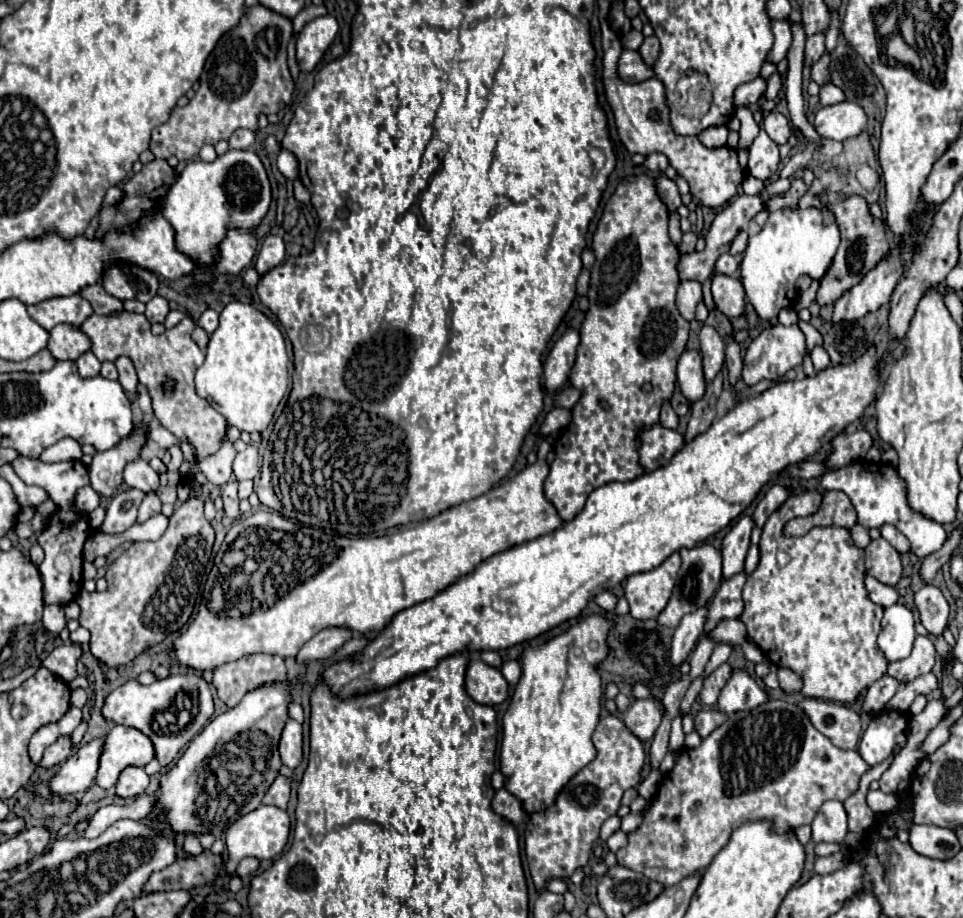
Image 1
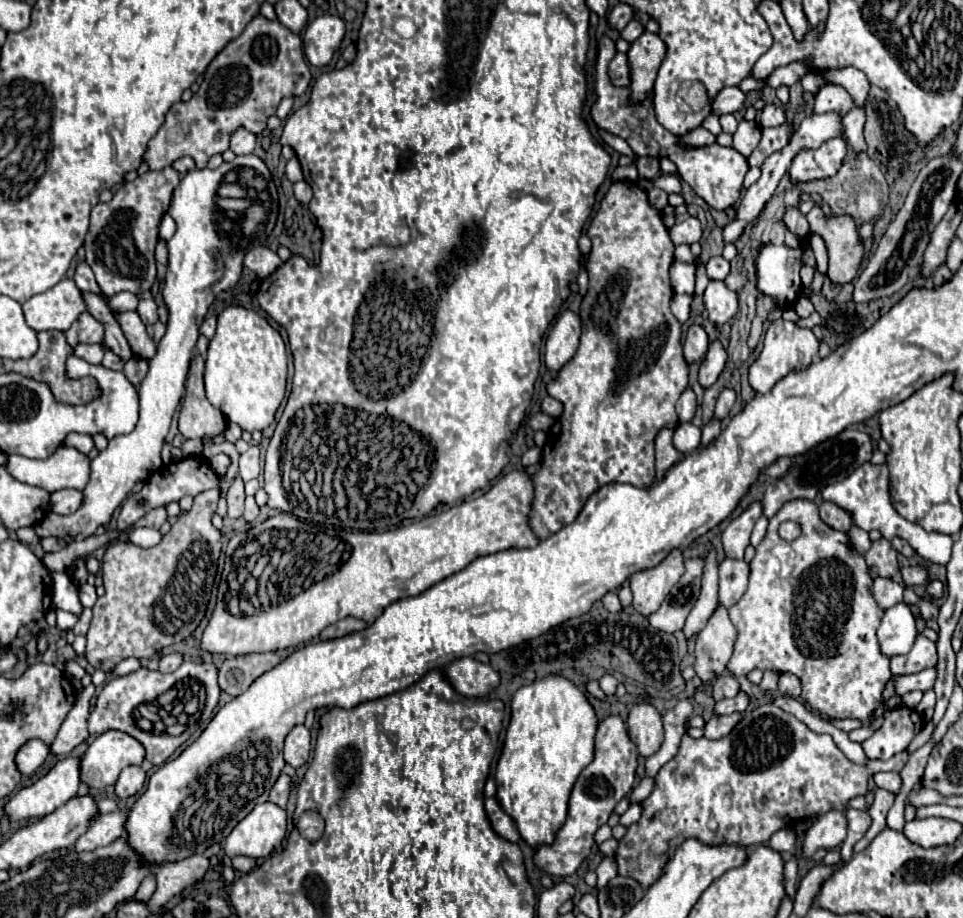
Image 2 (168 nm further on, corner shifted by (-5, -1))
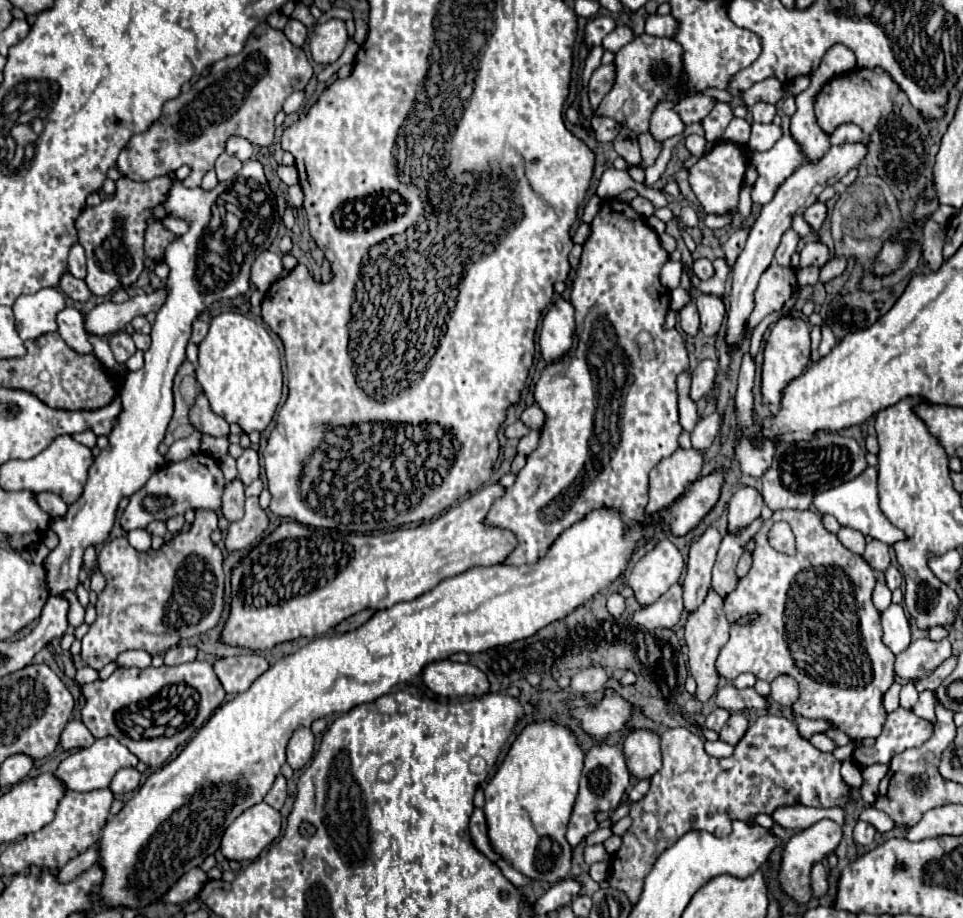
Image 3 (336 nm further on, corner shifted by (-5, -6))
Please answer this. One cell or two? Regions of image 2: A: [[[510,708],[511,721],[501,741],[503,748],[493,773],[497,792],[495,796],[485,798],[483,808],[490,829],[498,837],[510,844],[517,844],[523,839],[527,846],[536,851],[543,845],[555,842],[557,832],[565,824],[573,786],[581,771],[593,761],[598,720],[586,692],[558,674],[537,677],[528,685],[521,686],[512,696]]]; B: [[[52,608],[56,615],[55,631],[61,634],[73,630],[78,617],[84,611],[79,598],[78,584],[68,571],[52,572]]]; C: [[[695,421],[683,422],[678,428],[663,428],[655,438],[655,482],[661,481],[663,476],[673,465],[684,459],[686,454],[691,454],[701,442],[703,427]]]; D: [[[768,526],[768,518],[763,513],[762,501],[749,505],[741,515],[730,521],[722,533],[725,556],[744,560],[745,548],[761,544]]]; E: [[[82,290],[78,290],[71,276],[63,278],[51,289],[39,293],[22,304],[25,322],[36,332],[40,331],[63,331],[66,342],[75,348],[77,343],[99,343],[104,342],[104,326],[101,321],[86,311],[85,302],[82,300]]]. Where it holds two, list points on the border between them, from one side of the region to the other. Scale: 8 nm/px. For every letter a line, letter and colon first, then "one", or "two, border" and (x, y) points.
A: two, border (494, 796), (500, 808), (512, 820), (520, 838)
B: two, border (52, 607), (61, 608), (77, 617)
C: two, border (674, 429), (671, 438), (672, 443), (685, 454)
D: two, border (763, 513), (753, 525), (749, 536), (750, 543)
E: two, border (85, 309), (74, 321), (65, 332)

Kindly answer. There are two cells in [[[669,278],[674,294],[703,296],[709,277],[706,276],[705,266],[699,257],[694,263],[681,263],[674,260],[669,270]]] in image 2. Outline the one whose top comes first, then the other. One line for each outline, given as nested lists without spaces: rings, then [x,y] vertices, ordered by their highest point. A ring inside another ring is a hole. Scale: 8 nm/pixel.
[[[699,257],[695,258],[695,292],[696,295],[703,296],[707,284],[709,284],[709,277],[706,276],[705,266]]]
[[[674,260],[669,270],[674,294],[692,295],[695,292],[695,265]]]

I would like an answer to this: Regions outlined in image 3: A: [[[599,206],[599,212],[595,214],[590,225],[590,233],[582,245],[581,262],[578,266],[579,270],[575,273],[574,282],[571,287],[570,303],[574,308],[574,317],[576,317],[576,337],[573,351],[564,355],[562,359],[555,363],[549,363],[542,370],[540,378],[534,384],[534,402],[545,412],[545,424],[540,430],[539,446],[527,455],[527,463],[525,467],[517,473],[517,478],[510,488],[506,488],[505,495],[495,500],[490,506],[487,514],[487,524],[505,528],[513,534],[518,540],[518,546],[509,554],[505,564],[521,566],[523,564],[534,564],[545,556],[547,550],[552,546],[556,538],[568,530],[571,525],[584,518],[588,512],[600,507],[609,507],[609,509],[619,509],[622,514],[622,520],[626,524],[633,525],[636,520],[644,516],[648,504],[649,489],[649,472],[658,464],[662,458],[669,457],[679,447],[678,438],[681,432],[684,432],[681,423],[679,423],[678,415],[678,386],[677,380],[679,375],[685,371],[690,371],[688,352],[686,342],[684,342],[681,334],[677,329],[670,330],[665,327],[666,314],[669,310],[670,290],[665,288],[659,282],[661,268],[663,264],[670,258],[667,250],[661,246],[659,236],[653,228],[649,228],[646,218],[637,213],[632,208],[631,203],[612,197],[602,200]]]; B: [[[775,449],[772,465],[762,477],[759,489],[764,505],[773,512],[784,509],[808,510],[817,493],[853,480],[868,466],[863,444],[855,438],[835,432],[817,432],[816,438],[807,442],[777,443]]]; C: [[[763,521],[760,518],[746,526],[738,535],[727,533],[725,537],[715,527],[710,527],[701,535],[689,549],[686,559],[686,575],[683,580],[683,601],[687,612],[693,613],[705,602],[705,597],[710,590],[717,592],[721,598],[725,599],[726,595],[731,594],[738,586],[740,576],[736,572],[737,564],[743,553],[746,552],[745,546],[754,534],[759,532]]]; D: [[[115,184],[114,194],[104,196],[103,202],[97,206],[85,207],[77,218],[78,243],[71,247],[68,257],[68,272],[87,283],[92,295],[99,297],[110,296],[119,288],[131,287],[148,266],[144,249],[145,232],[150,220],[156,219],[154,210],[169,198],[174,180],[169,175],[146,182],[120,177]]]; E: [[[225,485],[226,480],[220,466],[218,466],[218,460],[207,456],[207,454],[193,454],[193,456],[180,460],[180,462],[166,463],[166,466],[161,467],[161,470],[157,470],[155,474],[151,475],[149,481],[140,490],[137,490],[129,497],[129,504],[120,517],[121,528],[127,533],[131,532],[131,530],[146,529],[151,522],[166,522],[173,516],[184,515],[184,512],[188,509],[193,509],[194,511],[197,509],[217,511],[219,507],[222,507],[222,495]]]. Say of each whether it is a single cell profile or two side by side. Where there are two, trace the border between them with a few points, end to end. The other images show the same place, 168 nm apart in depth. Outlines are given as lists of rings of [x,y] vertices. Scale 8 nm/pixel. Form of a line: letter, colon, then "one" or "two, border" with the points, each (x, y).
A: one
B: one
C: two, border (722, 538), (711, 570), (712, 588)
D: two, border (78, 242), (85, 254), (86, 274), (84, 281)
E: one

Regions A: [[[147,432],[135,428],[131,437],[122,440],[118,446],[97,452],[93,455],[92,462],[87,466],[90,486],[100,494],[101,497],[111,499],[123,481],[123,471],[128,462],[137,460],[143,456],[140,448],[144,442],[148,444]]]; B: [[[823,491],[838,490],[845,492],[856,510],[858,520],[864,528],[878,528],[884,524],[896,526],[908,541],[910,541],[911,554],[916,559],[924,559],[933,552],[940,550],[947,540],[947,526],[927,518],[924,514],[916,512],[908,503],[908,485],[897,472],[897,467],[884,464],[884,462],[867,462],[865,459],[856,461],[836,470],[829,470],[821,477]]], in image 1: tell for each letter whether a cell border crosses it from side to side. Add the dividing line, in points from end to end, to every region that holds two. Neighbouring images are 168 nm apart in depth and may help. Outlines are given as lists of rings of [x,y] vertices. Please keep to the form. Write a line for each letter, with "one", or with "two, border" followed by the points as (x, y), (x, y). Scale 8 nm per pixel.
A: one
B: one

